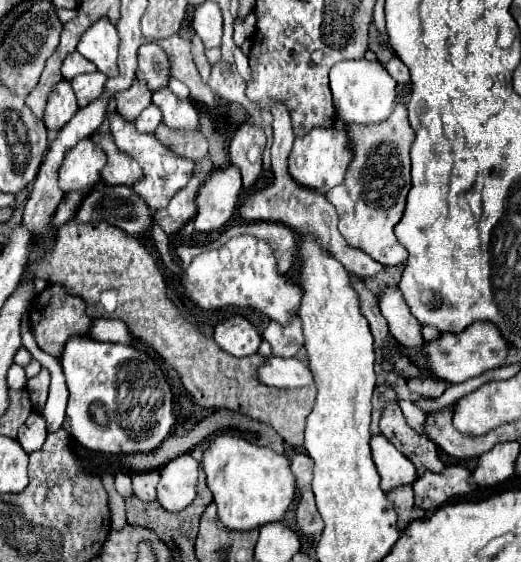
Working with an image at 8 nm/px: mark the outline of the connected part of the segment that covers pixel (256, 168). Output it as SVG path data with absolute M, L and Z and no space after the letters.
M251 120L243 122L229 144L229 156L231 162L241 170L245 190L249 190L255 184L255 180L263 170L261 168L263 150L265 150L265 134L261 126L253 124Z

